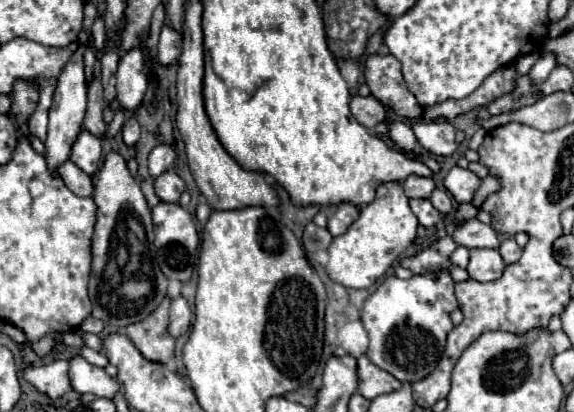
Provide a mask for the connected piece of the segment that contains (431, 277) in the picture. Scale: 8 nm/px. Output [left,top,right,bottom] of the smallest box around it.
[361,271,455,383]

